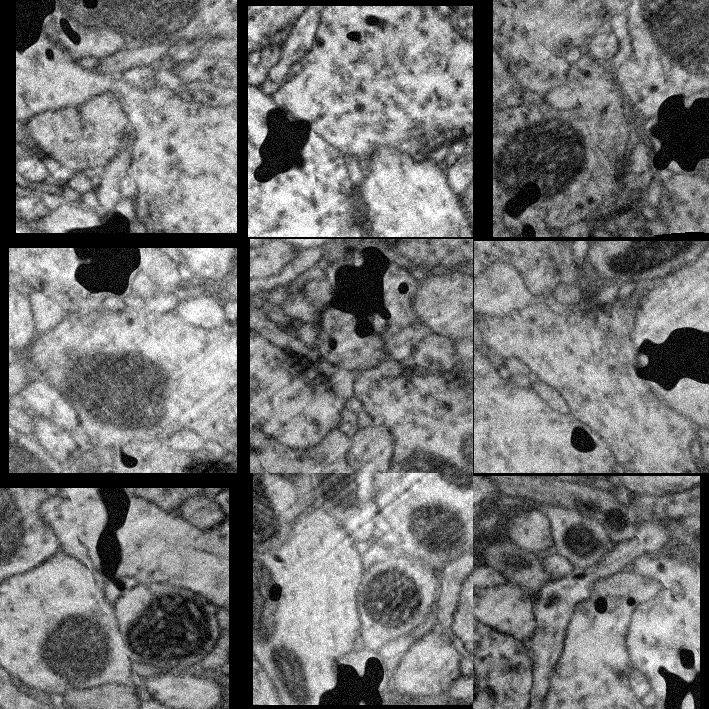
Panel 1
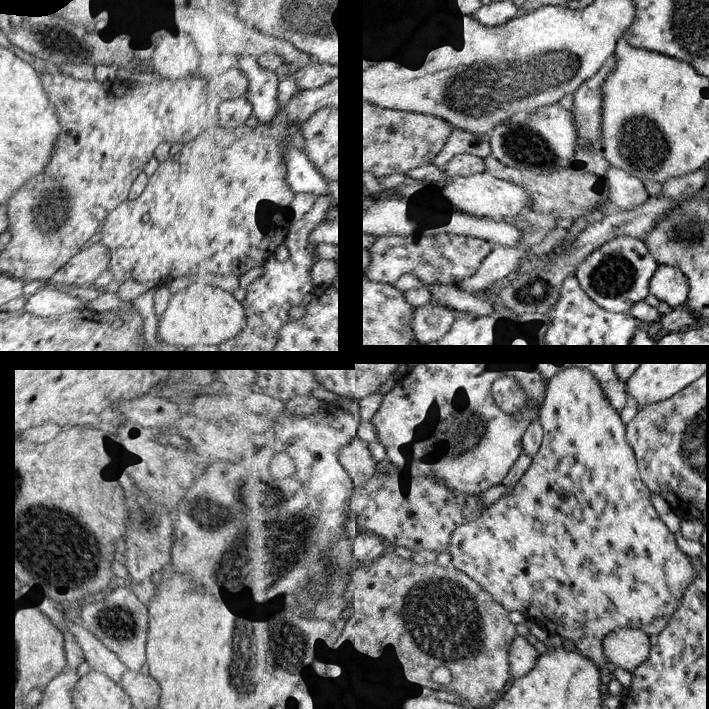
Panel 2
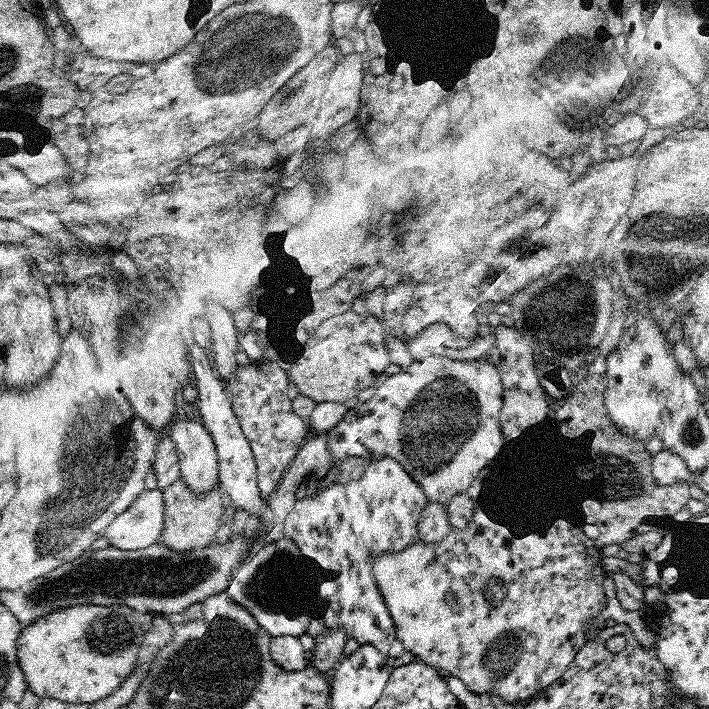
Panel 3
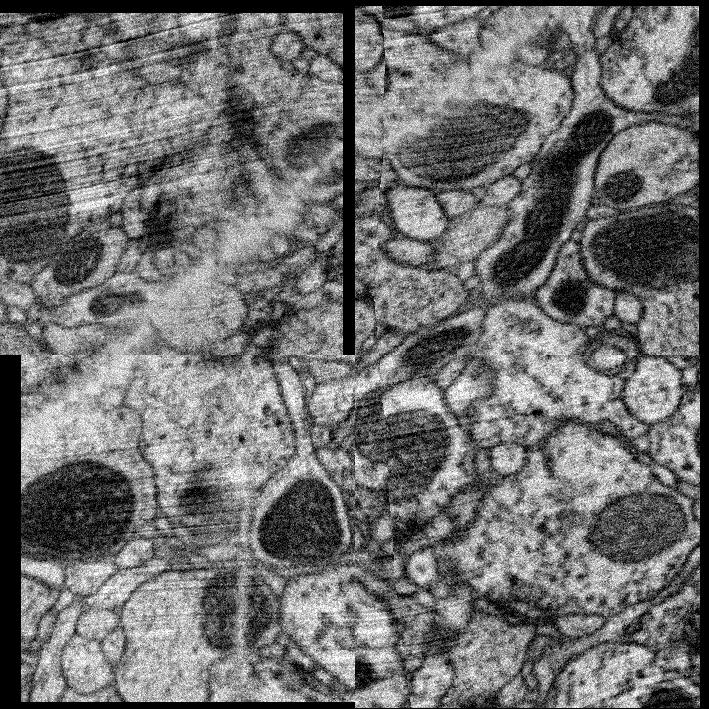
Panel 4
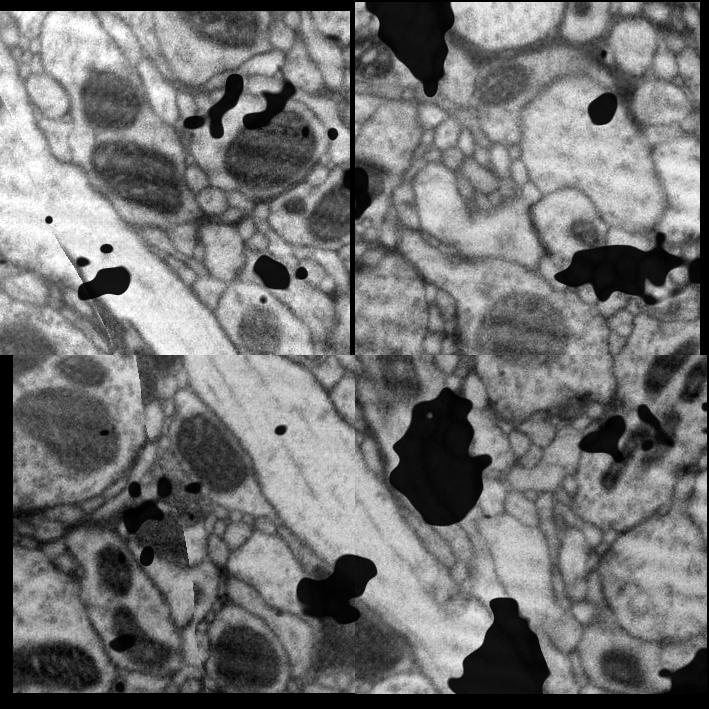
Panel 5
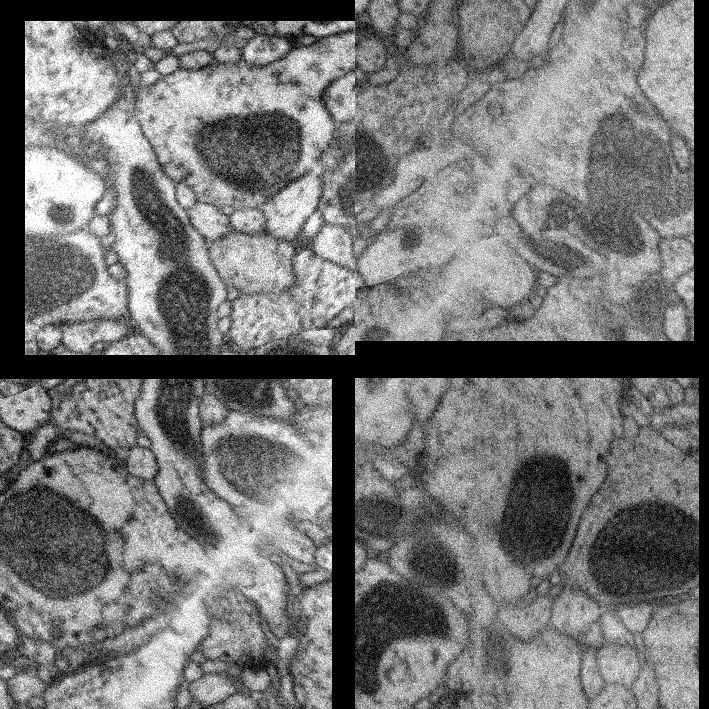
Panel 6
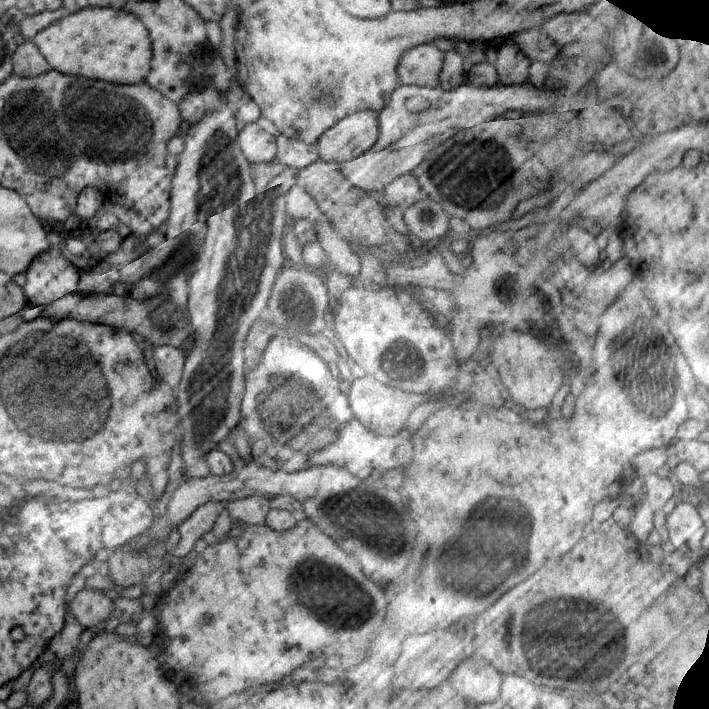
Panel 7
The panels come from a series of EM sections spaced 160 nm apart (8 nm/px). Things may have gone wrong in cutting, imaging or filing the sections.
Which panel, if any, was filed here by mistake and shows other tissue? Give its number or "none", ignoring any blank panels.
5

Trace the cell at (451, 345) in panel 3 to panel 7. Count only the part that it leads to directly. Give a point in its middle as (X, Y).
(382, 409)

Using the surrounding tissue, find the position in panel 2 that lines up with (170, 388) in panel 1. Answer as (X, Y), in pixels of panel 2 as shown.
(57, 391)

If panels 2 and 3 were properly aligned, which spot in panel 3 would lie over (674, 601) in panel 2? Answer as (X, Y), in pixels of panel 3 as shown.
(544, 675)

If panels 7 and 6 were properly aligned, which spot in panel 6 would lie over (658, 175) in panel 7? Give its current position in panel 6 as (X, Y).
(508, 96)

